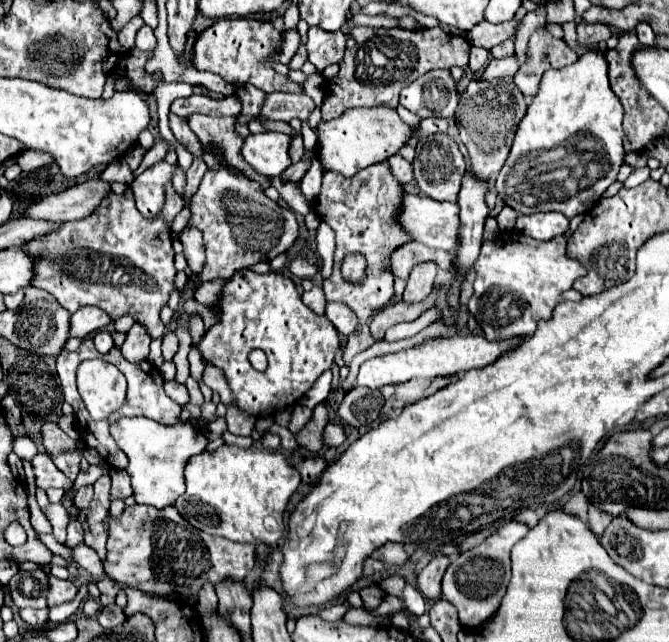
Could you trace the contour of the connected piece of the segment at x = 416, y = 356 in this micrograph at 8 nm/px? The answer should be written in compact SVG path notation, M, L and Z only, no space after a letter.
M452 336L452 338L436 338L428 340L420 346L400 350L394 354L384 354L366 360L360 366L358 372L358 386L368 386L372 390L378 390L386 384L404 384L412 378L438 378L438 376L458 376L462 372L474 370L474 368L486 368L488 364L494 364L500 356L504 356L510 350L516 350L522 344L522 338L512 340L488 340L484 336Z

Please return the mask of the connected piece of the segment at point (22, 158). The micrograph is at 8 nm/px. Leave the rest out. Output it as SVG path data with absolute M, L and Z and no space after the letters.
M32 150L22 152L17 158L17 164L26 173L33 172L43 166L48 166L53 161L54 158L51 154Z

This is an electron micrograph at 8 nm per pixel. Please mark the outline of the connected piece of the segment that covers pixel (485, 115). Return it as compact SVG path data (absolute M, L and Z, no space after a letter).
M480 76L472 78L464 94L460 96L460 104L456 108L456 124L460 128L460 140L466 144L470 154L470 170L484 182L492 182L500 168L504 166L514 132L518 122L526 114L526 102L522 92L516 88L512 80L484 80Z

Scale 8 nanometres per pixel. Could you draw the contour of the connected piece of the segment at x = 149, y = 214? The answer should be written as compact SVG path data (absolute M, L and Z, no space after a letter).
M164 160L146 168L132 184L132 194L136 208L144 218L156 218L164 208L164 186L172 180L172 170L176 166L166 164Z

